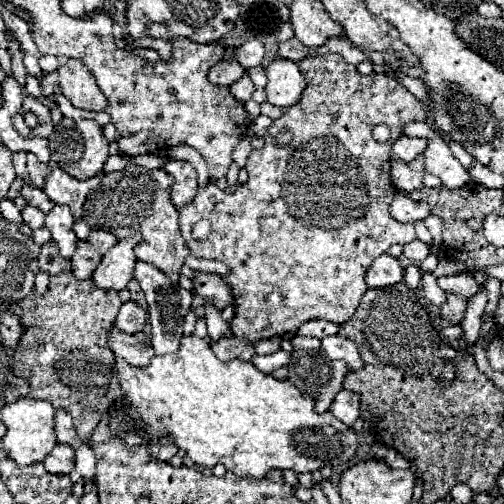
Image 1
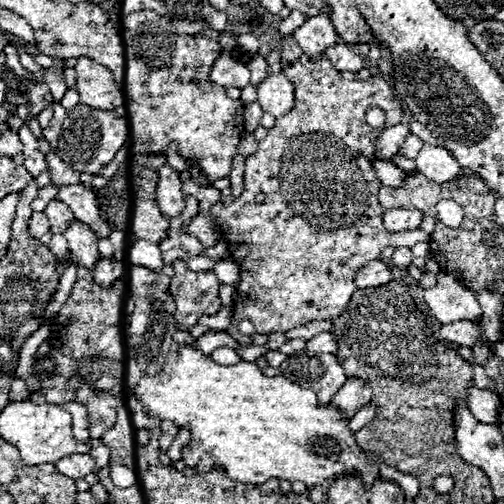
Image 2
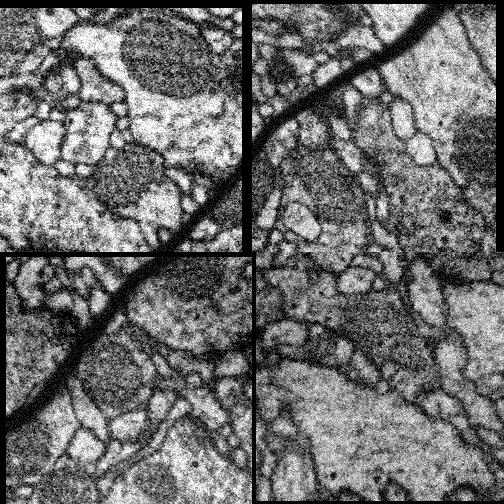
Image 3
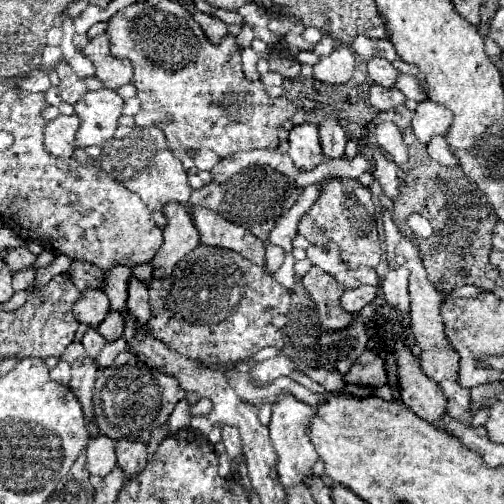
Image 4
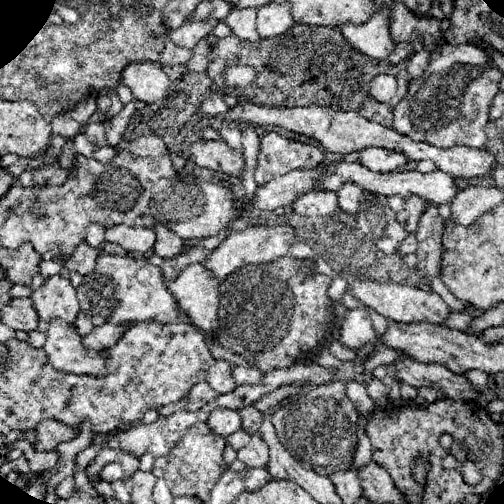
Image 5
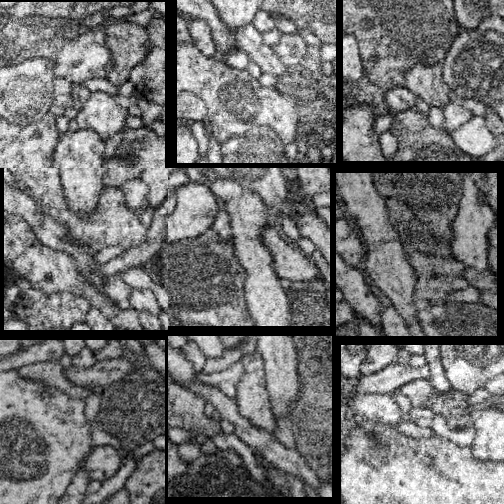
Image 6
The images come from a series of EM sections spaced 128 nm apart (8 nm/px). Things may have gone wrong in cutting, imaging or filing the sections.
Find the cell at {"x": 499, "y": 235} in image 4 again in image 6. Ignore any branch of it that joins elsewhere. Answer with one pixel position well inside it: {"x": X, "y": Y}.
{"x": 471, "y": 229}

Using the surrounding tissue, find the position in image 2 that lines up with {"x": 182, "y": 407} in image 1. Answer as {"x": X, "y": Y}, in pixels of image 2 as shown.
{"x": 168, "y": 407}

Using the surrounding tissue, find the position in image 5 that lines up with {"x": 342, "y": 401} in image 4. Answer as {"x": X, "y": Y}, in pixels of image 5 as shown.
{"x": 426, "y": 257}

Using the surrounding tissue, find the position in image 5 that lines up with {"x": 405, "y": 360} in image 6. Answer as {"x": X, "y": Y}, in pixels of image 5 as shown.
{"x": 417, "y": 181}

